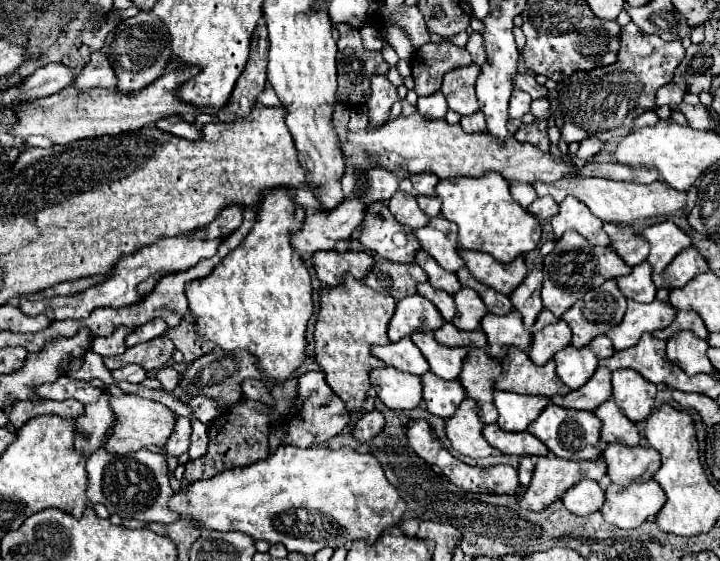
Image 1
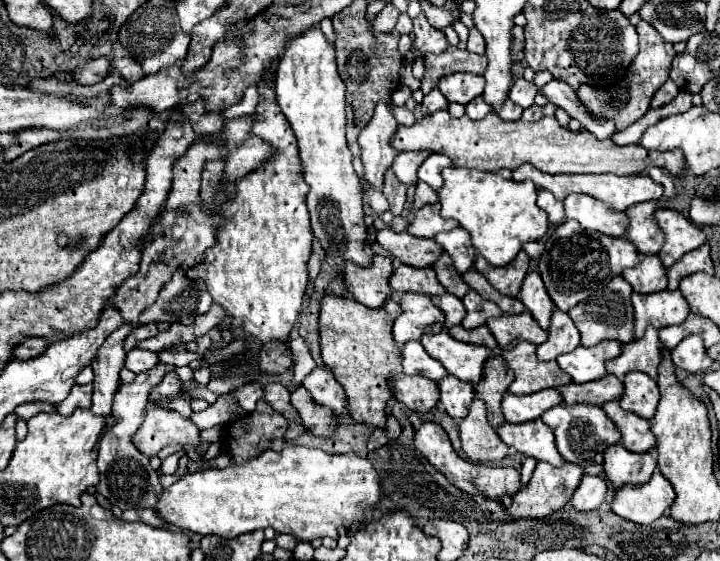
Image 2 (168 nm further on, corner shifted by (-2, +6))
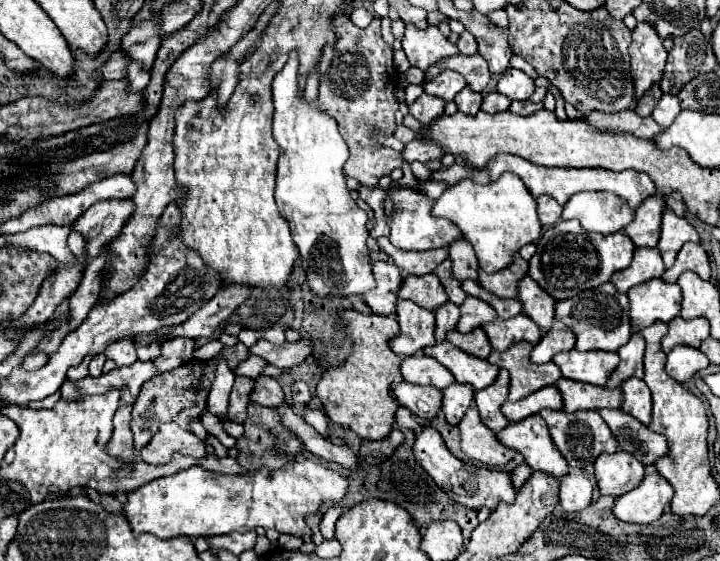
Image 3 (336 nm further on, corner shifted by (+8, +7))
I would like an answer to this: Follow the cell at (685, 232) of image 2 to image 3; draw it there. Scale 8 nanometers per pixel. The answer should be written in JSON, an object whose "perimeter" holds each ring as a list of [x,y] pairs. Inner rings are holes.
{"perimeter":[[[665,208],[663,212],[663,222],[661,222],[661,238],[659,238],[659,252],[663,256],[665,266],[673,266],[677,252],[681,250],[681,246],[685,242],[699,242],[697,230],[685,220],[679,218],[675,212],[671,212],[669,208]]]}

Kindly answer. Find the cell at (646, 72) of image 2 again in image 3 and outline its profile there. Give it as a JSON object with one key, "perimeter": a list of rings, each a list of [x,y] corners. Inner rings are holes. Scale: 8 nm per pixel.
{"perimeter":[[[639,22],[633,30],[633,42],[629,46],[629,54],[631,54],[631,76],[633,76],[633,86],[635,86],[633,102],[637,102],[655,82],[661,80],[663,68],[667,62],[667,50],[663,48],[663,40],[657,36],[655,28],[651,24]]]}

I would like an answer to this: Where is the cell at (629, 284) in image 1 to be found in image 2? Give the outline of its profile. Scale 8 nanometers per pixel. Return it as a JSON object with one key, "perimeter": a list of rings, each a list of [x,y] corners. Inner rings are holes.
{"perimeter":[[[645,255],[639,265],[623,271],[623,279],[637,293],[655,293],[667,289],[667,269],[663,267],[659,255]]]}

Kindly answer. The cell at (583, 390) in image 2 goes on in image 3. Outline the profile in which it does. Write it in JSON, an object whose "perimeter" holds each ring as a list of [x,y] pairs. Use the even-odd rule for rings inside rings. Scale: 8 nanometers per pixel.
{"perimeter":[[[561,378],[557,388],[563,396],[563,410],[601,410],[601,408],[619,408],[621,406],[621,390],[619,388],[601,388],[577,380]]]}

